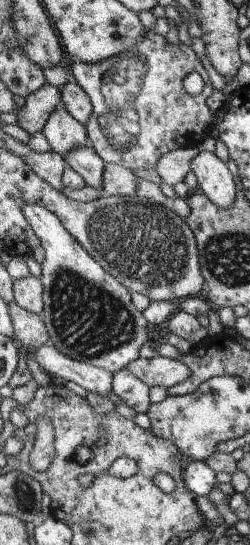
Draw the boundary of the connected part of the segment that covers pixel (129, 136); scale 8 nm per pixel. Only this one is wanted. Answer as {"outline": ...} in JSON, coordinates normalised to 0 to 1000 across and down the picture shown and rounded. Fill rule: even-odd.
{"outline":[[[596,57],[496,97],[376,116],[300,110],[272,123],[284,143],[360,180],[372,198],[340,226],[348,251],[420,301],[464,301],[520,314],[616,310],[644,284],[724,270],[792,266],[840,251],[860,207],[832,198],[824,182],[848,174],[852,161],[816,119],[756,83],[728,77],[688,81],[656,66]],[[768,130],[796,134],[816,147],[812,167],[792,176],[752,172],[728,154],[736,141]]]}

